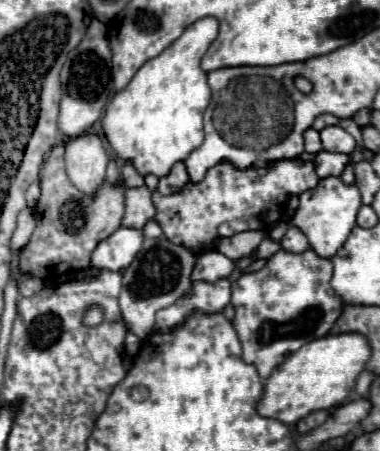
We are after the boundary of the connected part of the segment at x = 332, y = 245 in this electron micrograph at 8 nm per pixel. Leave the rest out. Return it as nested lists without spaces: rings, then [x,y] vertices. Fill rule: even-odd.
[[[325,177],[319,179],[315,189],[307,189],[307,193],[299,195],[299,209],[295,211],[291,225],[299,227],[307,239],[311,249],[315,249],[321,257],[333,257],[343,243],[347,241],[351,229],[355,227],[355,217],[361,207],[361,193],[355,185],[347,185],[341,177]]]

